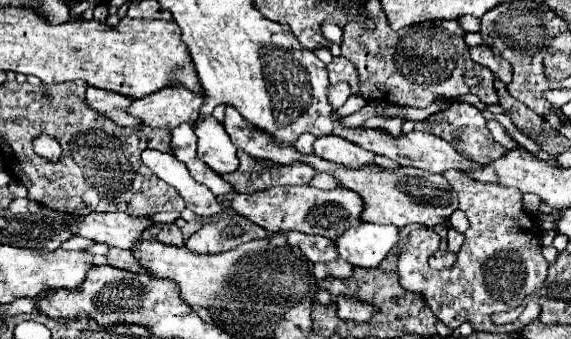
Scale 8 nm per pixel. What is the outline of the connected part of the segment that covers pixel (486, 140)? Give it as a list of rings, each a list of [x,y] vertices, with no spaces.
[[[455,100],[455,102],[451,102],[447,108],[443,108],[441,112],[433,114],[433,116],[427,118],[427,120],[421,120],[421,122],[407,120],[407,122],[403,124],[403,132],[407,134],[407,132],[411,132],[411,130],[423,130],[423,132],[441,136],[441,138],[447,140],[453,148],[457,148],[457,152],[463,154],[465,158],[469,158],[469,160],[473,160],[473,162],[477,162],[477,164],[489,164],[489,162],[497,160],[497,158],[501,158],[501,156],[505,154],[505,148],[493,140],[493,136],[489,134],[489,130],[487,130],[485,124],[487,124],[487,120],[483,118],[483,114],[481,114],[475,106],[471,106],[471,104],[467,104],[467,102]]]

